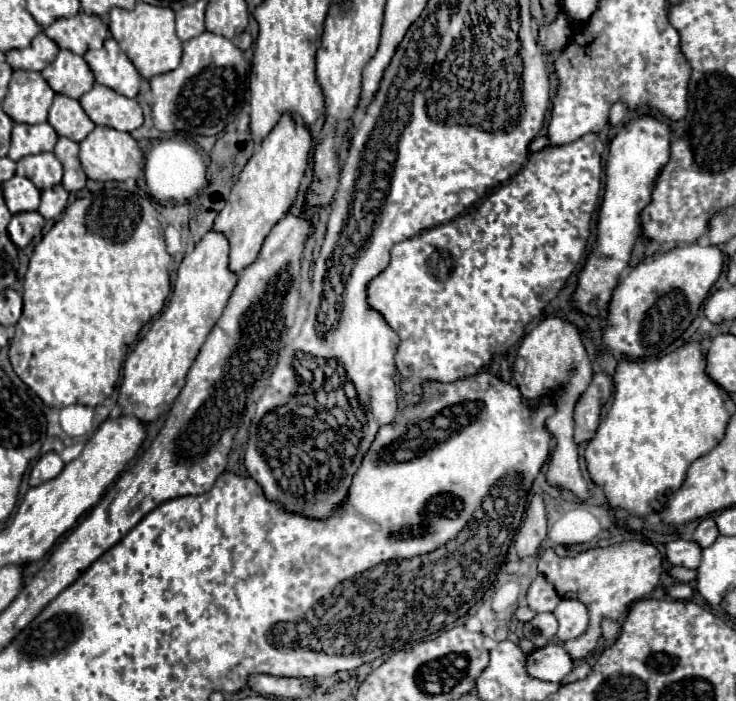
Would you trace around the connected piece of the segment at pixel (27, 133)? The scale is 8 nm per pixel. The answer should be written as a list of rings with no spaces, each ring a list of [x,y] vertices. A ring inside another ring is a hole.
[[[48,122],[42,124],[14,124],[12,128],[12,146],[8,158],[18,162],[24,156],[52,152],[56,146],[58,134]]]

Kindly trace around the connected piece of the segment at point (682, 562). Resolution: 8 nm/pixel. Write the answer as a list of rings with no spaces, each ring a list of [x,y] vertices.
[[[678,538],[670,544],[666,544],[666,560],[672,566],[684,566],[684,568],[694,570],[700,564],[700,554],[702,554],[702,548],[692,540]]]

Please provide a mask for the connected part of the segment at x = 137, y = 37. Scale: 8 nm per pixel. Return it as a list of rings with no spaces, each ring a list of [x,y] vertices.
[[[138,2],[132,12],[122,10],[122,8],[112,8],[110,10],[110,32],[144,80],[150,80],[156,74],[166,74],[180,64],[182,42],[176,38],[174,12],[168,8],[152,6],[146,2]]]

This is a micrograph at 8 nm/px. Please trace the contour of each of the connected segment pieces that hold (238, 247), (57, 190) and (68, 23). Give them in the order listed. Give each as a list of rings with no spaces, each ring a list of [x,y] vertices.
[[[284,114],[274,126],[274,130],[264,138],[258,152],[248,160],[248,164],[240,172],[240,178],[234,184],[226,206],[220,210],[212,226],[212,230],[222,232],[230,244],[228,268],[232,272],[240,272],[256,260],[262,242],[270,234],[272,226],[290,212],[304,172],[308,168],[310,152],[312,138],[302,118],[294,114]]]
[[[58,184],[58,186],[52,186],[50,190],[44,190],[44,192],[42,192],[42,202],[40,202],[38,212],[40,212],[46,220],[58,218],[58,216],[64,212],[66,202],[68,202],[68,192],[66,192],[60,184]]]
[[[72,16],[72,18],[58,18],[54,20],[48,28],[44,28],[44,34],[54,40],[60,48],[72,50],[74,54],[84,54],[88,50],[88,44],[80,36],[82,32],[82,16]]]

